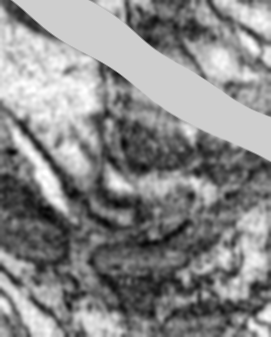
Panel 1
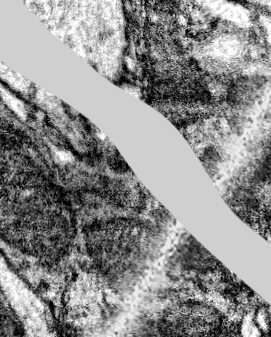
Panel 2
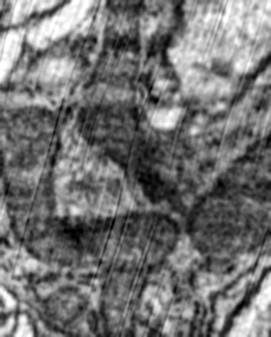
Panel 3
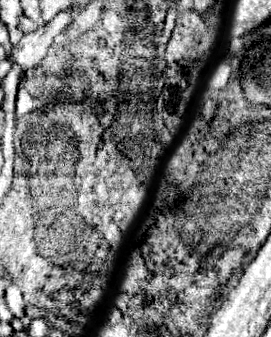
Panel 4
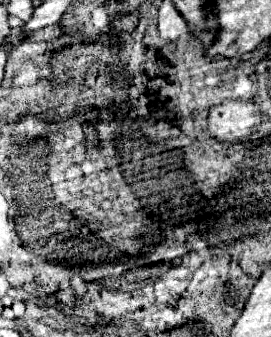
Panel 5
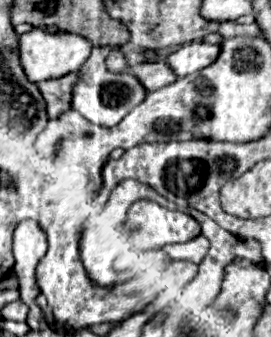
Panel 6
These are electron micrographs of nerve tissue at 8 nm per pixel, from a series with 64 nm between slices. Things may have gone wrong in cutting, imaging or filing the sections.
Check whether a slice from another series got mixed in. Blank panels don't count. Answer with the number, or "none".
6

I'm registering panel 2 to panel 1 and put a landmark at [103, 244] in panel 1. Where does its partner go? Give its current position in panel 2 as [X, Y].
[102, 222]

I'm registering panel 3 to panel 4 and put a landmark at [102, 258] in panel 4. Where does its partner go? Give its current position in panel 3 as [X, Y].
[78, 252]

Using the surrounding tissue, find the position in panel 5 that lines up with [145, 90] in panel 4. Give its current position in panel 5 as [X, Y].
[125, 79]

